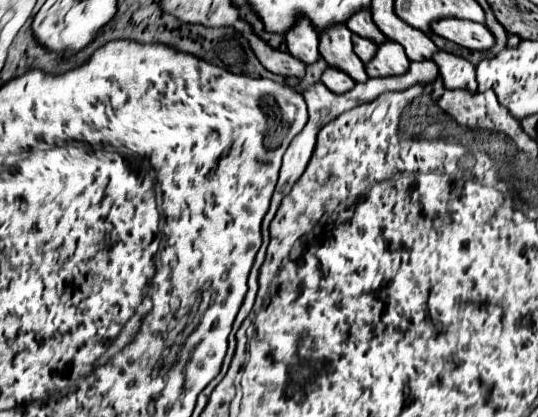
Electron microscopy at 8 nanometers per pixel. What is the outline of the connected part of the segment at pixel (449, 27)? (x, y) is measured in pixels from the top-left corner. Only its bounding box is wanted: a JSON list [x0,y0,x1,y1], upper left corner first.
[430,17,494,49]

